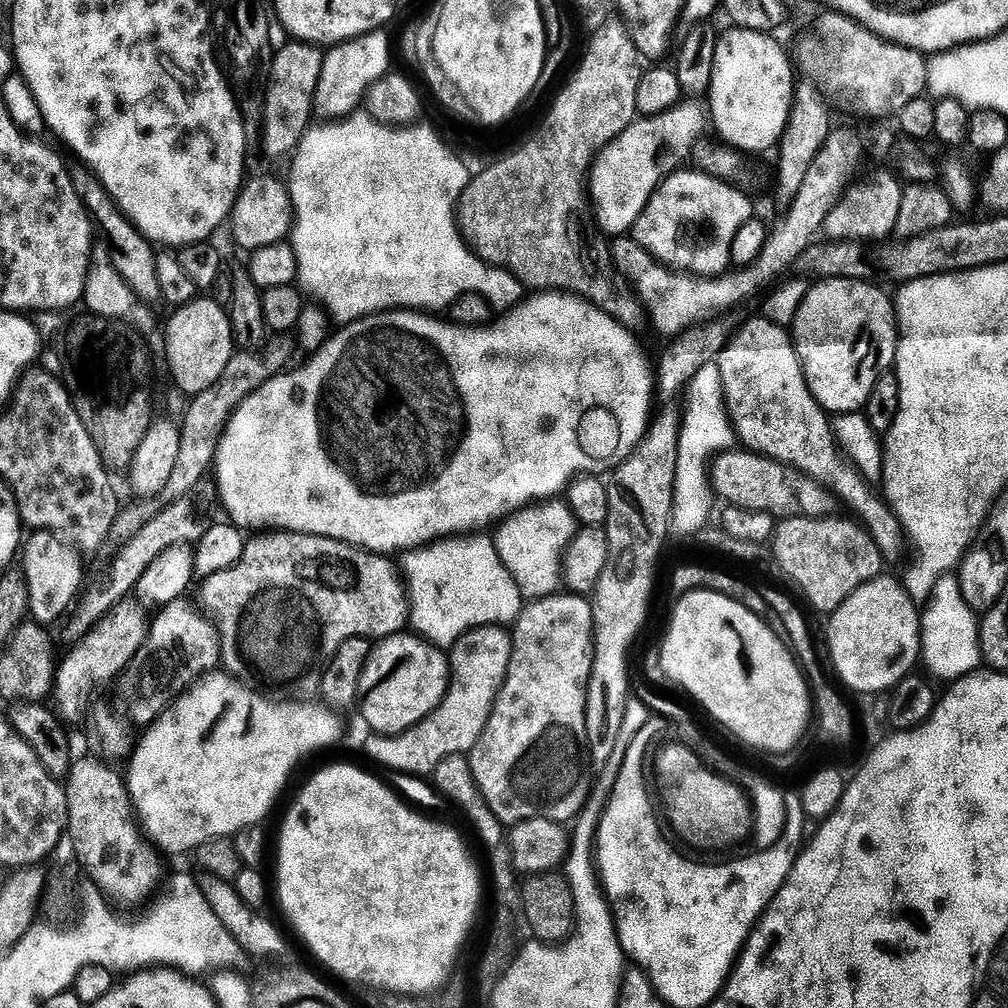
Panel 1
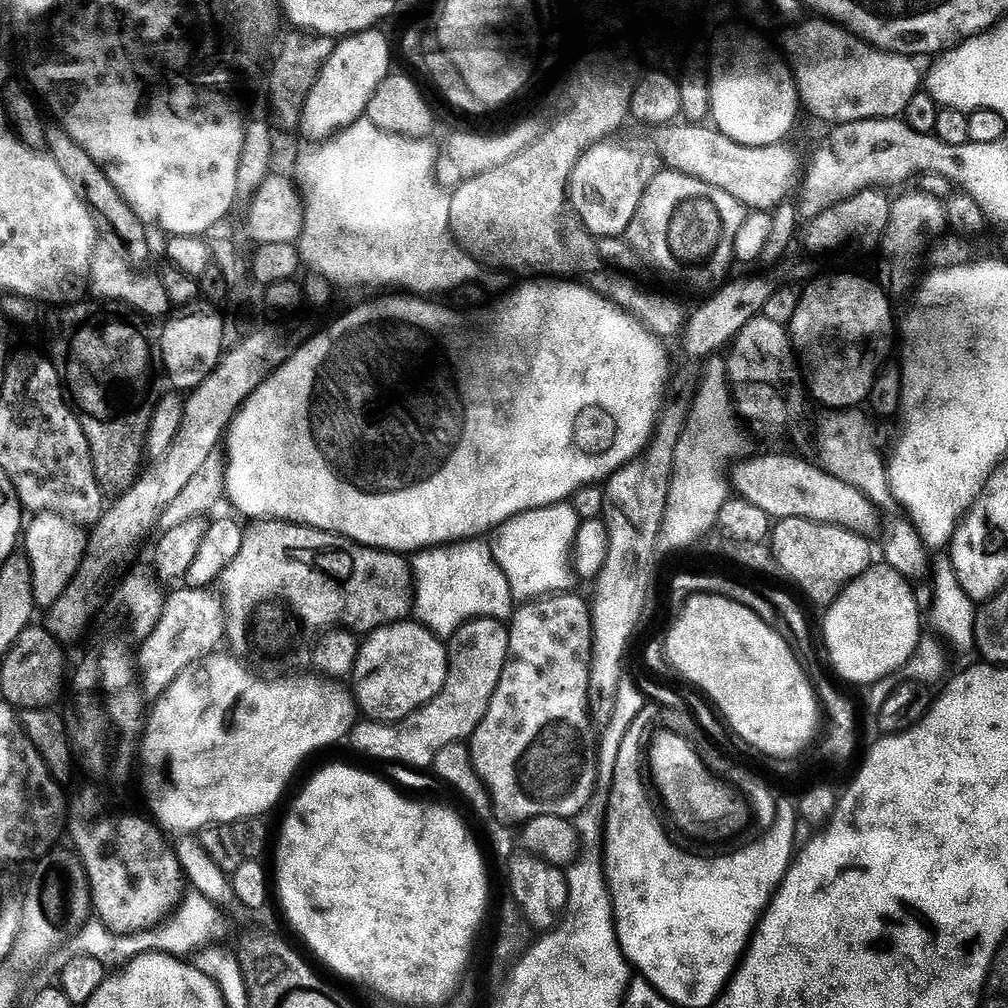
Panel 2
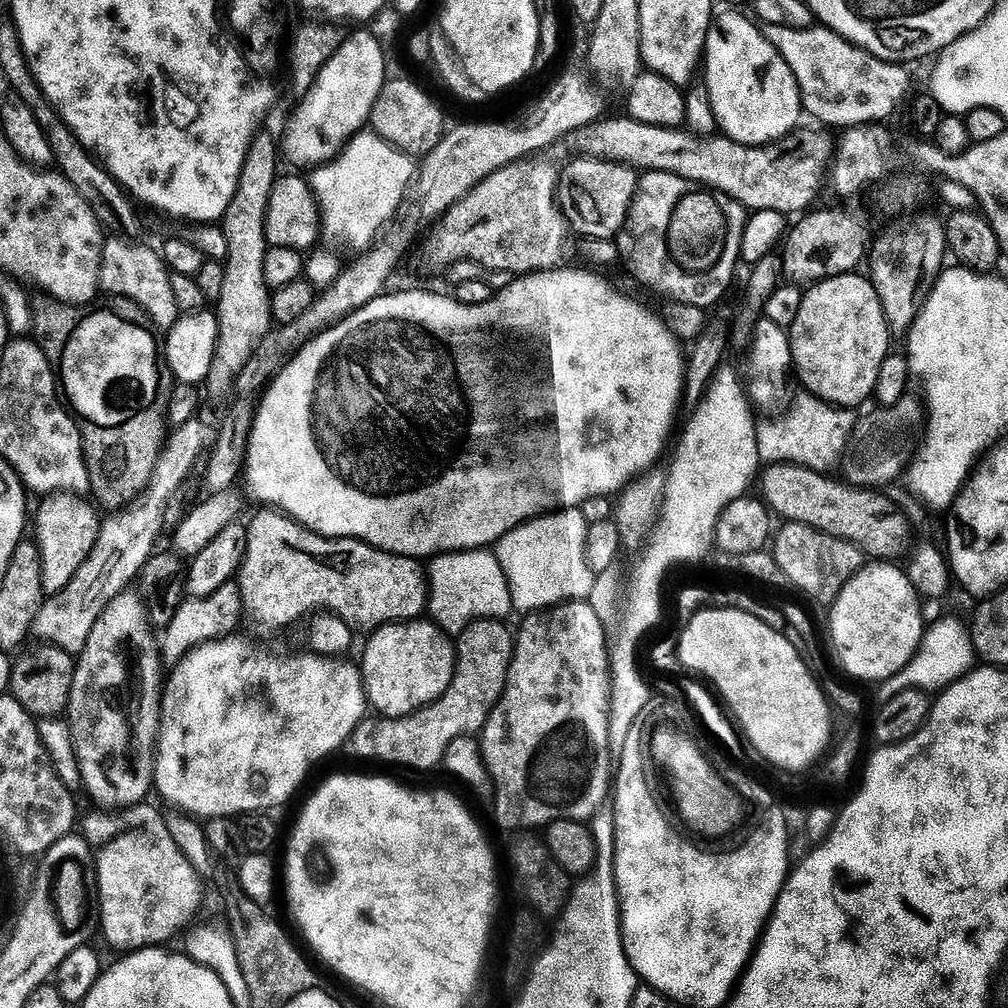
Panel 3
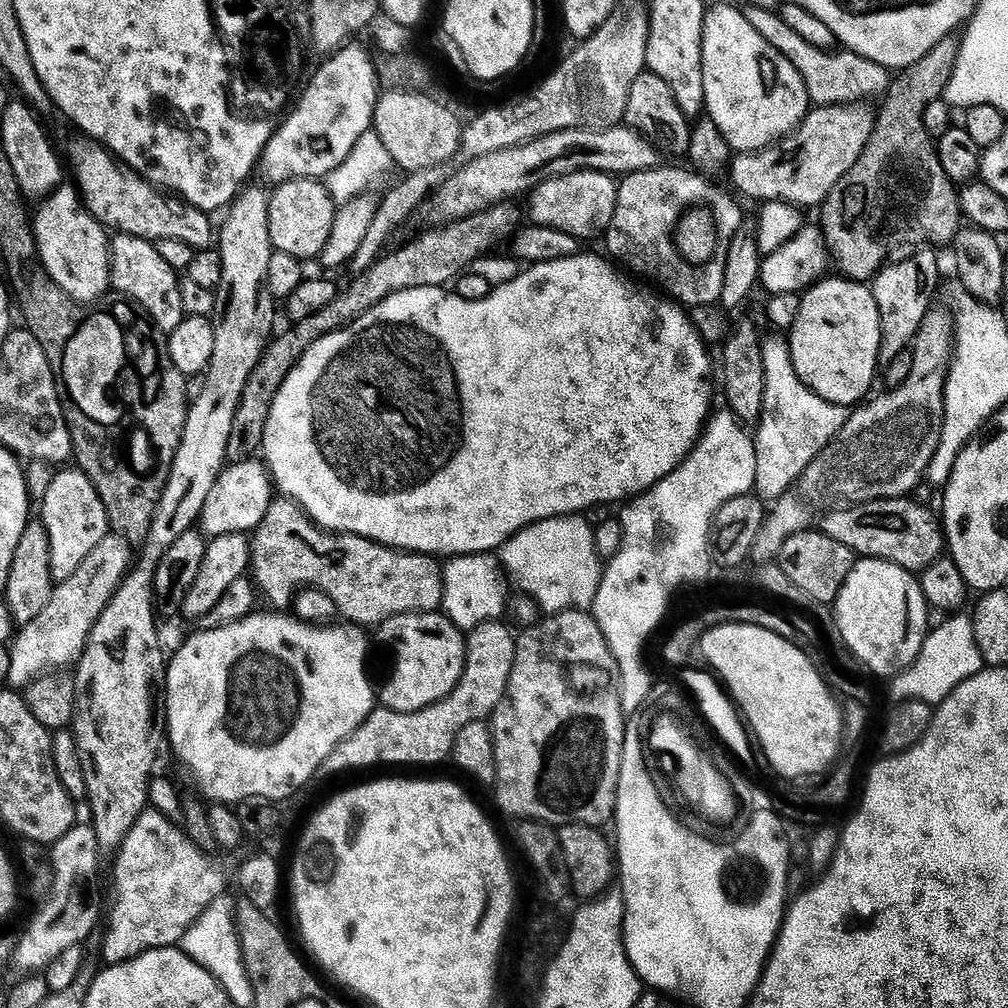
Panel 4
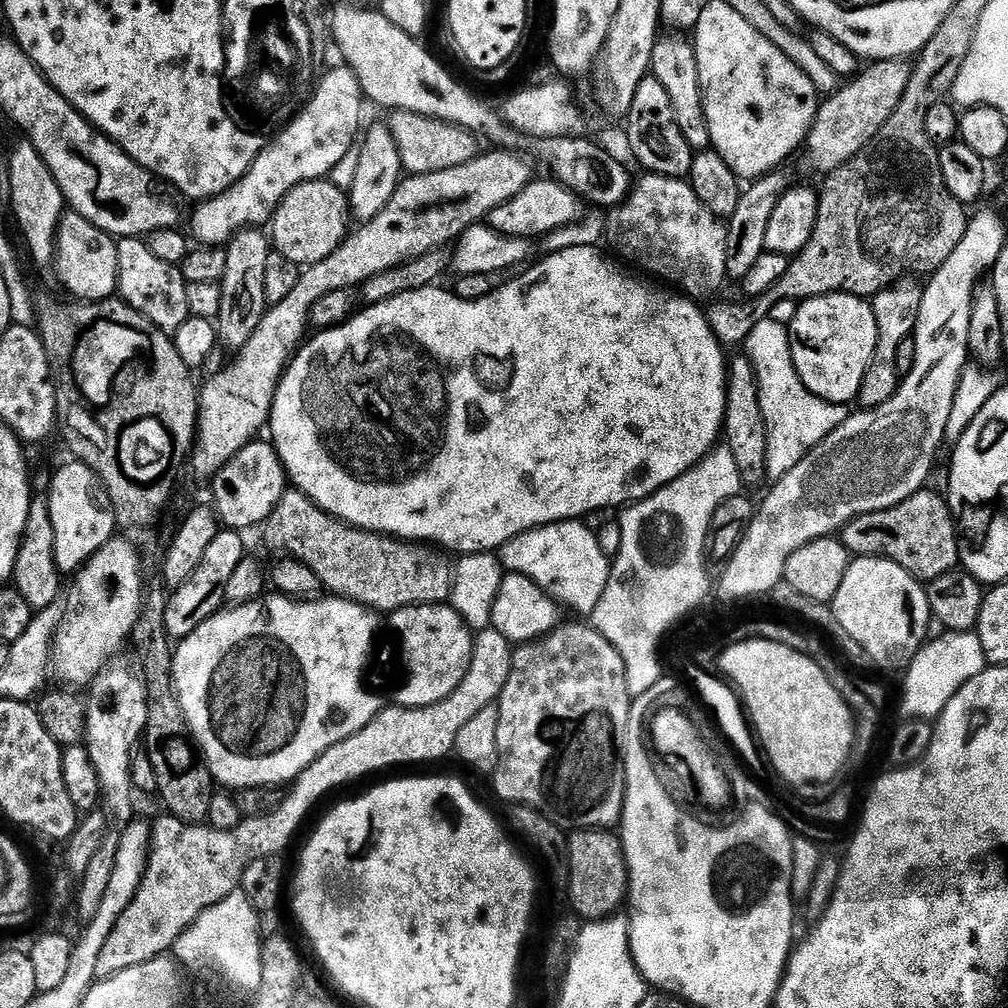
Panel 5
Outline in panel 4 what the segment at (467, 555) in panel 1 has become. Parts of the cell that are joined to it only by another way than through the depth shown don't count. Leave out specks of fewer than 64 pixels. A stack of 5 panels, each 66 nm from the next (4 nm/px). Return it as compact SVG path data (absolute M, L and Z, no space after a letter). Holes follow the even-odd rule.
M495 555L453 556L443 565L443 570L442 611L452 619L454 626L458 626L461 632L473 632L478 626L503 617L504 607L508 604L509 585L506 583L502 565Z

